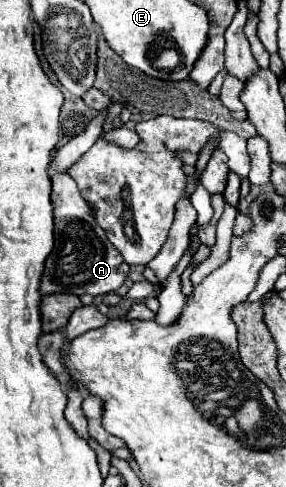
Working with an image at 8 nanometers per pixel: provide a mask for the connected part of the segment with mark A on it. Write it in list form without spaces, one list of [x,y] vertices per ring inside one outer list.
[[[52,174],[52,206],[54,206],[54,248],[44,262],[40,278],[40,294],[108,294],[122,286],[130,266],[110,246],[106,232],[94,222],[90,206],[78,194],[76,182],[68,174]]]

